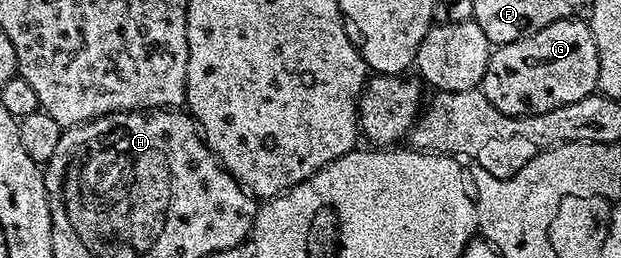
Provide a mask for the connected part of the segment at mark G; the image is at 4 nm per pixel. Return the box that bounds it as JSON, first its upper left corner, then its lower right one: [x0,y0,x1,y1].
[482,19,598,117]

